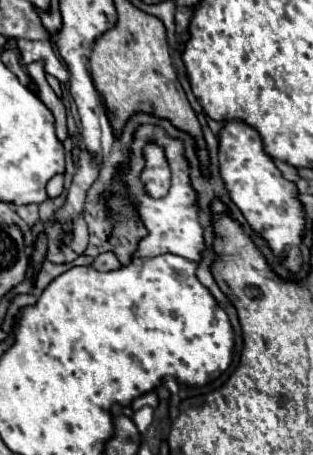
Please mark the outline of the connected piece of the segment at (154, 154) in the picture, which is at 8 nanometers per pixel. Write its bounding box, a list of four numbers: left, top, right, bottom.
[141,142,169,198]

